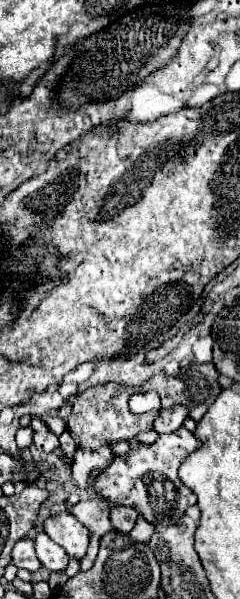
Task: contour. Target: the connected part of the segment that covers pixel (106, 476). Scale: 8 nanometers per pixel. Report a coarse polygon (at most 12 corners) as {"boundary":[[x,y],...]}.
{"boundary":[[186,428],[140,444],[96,476],[110,504],[174,524],[196,496],[178,478]]}

